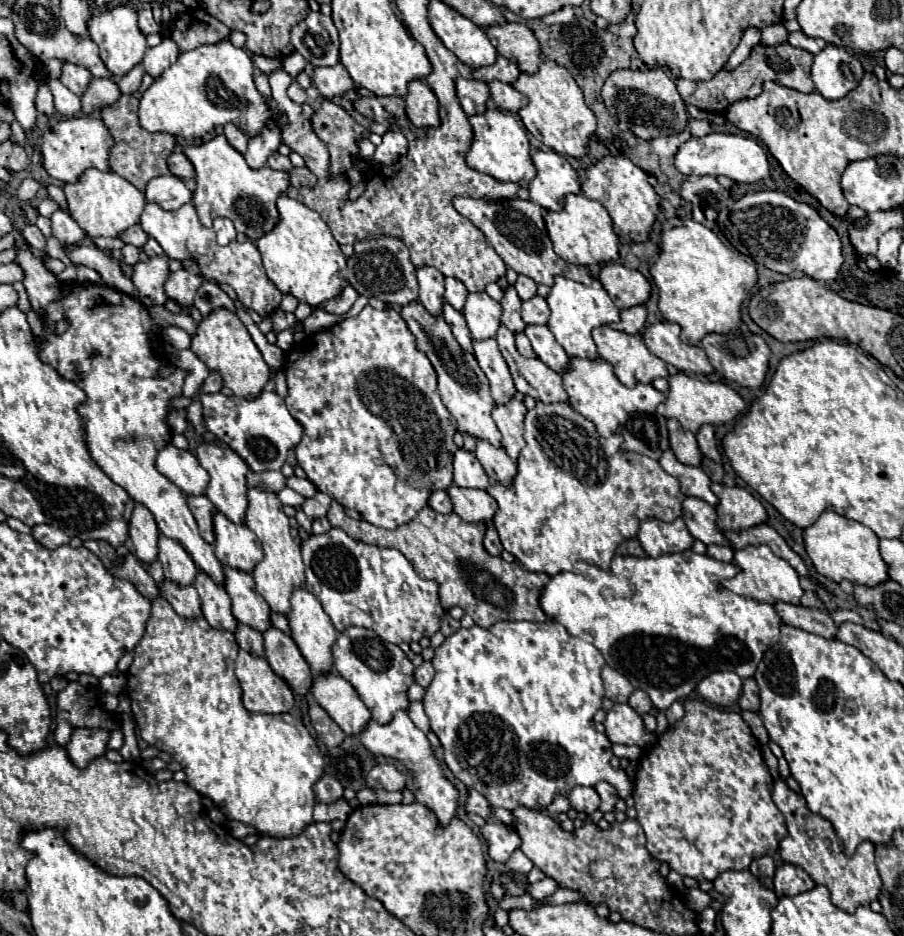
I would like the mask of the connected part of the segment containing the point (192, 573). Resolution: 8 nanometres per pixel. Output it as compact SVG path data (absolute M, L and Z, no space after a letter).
M160 536L158 542L158 560L164 568L168 582L180 582L180 586L192 586L196 578L196 566L190 554L176 542L166 536Z

